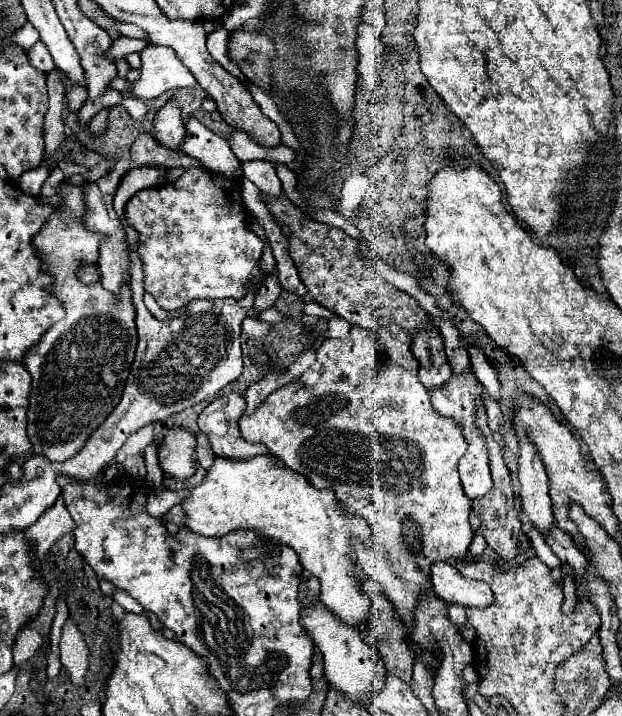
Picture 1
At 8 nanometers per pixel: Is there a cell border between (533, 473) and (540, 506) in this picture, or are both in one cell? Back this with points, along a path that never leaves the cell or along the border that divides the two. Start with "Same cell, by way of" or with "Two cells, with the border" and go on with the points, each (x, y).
Same cell, by way of (539, 488)

